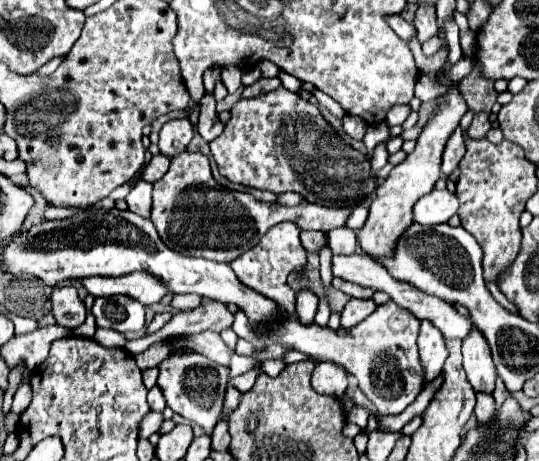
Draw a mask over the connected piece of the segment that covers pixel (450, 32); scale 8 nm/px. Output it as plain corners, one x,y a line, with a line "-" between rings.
449,22
447,24
447,44
449,44
448,63
450,65
459,62
459,58
463,58
463,50
459,46
459,38
457,38
457,24

